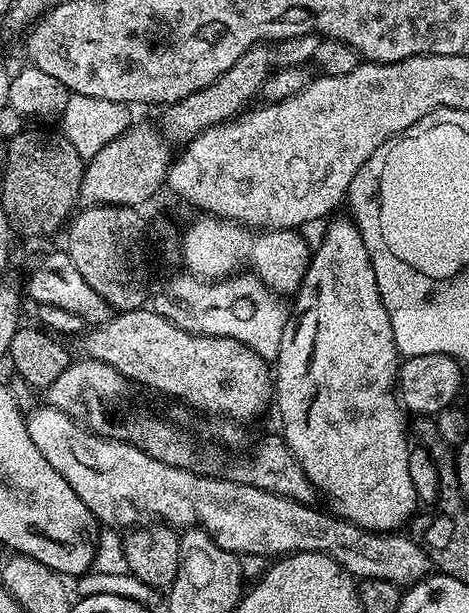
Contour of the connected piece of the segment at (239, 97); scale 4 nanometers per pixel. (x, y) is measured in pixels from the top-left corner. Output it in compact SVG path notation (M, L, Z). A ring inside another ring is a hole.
M265 44L254 45L228 71L224 76L217 77L208 87L188 95L184 99L175 101L165 110L162 117L162 129L177 143L191 141L198 133L210 129L213 125L220 125L236 117L252 97L257 98L262 92L262 84L272 72L272 53Z

